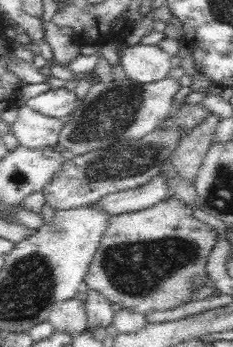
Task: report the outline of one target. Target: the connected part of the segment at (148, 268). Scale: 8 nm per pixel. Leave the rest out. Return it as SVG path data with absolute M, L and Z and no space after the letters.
M171 196L147 209L111 216L84 281L88 289L99 291L111 303L119 303L134 312L147 315L152 311L173 309L195 299L199 281L208 275L206 267L217 243L217 234L209 224L193 216L192 205Z

